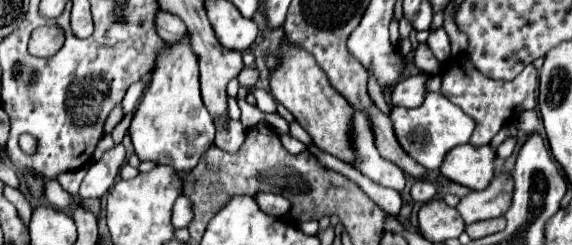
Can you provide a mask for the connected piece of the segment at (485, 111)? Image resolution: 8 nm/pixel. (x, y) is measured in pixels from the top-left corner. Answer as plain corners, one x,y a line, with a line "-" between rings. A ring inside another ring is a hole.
465,55
458,56
455,63
451,61
446,64
442,73
442,88
440,92
454,102
456,106
460,106
470,118
474,118
476,128
472,134
472,140
468,144
472,146
486,146
496,134
498,130
514,116
536,108
536,88
538,88
538,70
528,64
520,76
516,76
510,82
504,80
492,80
484,74
480,74
474,64

